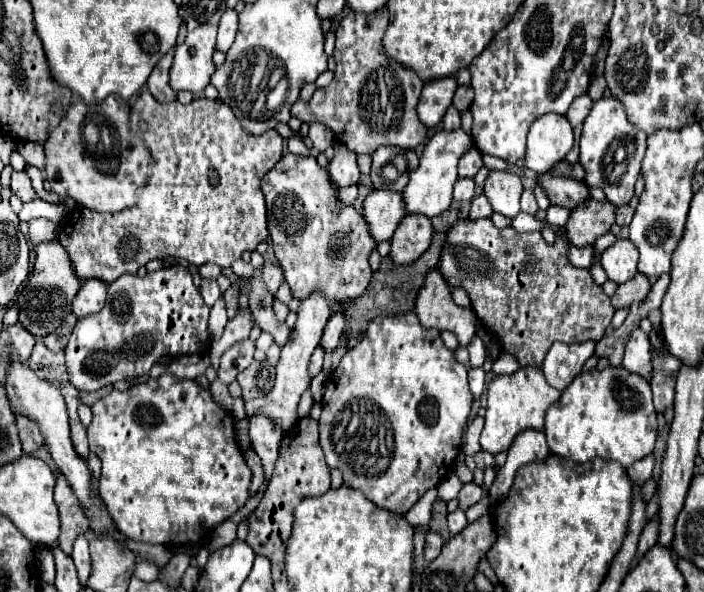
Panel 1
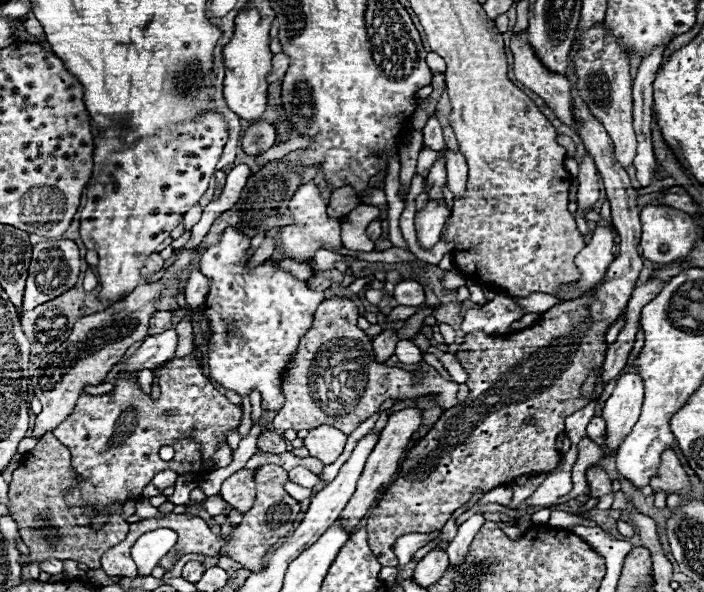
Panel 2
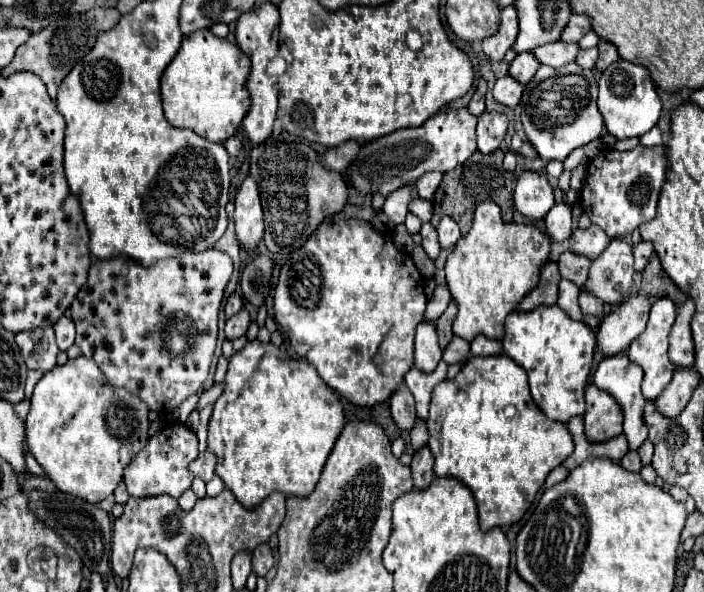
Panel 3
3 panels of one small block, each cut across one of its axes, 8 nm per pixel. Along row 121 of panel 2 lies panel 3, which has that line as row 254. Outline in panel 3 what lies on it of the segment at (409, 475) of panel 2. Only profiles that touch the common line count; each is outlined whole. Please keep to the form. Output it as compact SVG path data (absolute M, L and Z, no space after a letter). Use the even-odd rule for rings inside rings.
M590 226L586 230L578 228L568 240L568 250L594 260L606 248L608 242L610 242L610 238L598 226Z

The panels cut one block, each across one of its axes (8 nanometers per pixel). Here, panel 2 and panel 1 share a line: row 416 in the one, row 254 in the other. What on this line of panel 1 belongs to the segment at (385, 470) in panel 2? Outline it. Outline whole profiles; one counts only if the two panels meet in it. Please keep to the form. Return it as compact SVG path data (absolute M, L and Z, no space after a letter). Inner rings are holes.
M422 214L404 216L390 240L390 258L394 264L412 264L430 246L432 224Z

